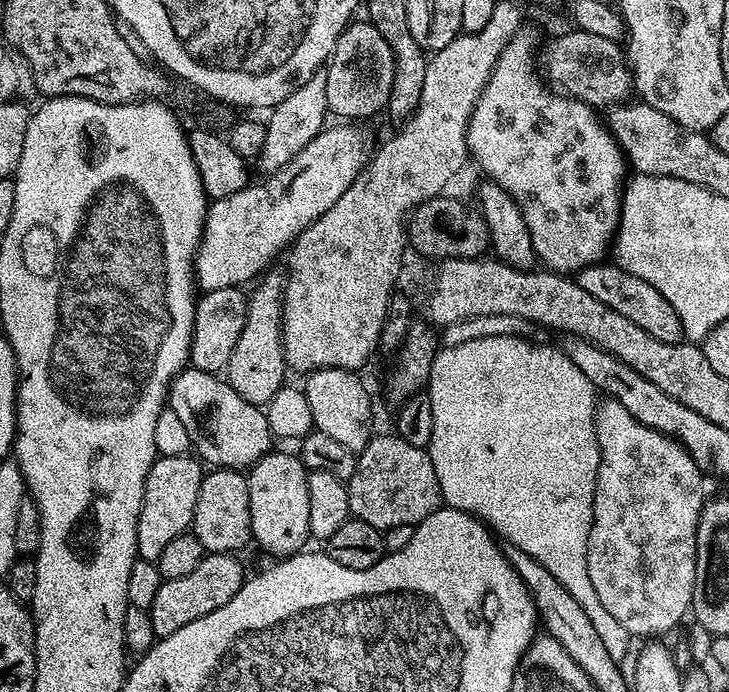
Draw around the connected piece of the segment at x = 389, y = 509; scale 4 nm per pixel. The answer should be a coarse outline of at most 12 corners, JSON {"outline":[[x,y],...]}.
{"outline":[[373,435],[346,483],[351,515],[379,530],[442,504],[427,451]]}

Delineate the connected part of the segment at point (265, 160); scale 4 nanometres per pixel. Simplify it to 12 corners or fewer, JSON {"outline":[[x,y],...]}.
{"outline":[[326,71],[267,113],[258,157],[276,172],[326,127]]}

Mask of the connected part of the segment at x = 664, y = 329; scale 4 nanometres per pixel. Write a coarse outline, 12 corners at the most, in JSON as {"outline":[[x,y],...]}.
{"outline":[[615,262],[575,273],[586,294],[642,326],[684,340],[674,306]]}

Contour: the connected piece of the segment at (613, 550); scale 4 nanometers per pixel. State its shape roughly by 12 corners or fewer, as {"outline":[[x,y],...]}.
{"outline":[[599,401],[590,582],[633,637],[689,615],[705,473]]}

